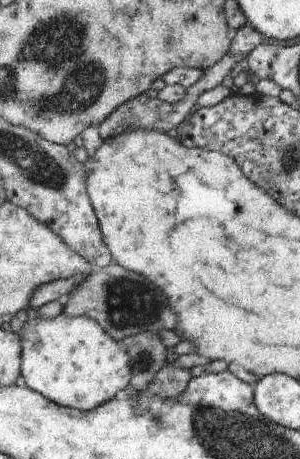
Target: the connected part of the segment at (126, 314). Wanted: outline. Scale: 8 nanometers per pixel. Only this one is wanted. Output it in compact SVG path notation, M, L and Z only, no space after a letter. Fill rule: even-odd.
M117 263L106 267L93 268L84 279L63 298L63 314L72 317L86 316L94 320L113 340L122 342L124 338L149 331L157 333L160 330L174 330L175 313L166 302L166 297L160 288L149 282L147 278L136 272L127 270Z

